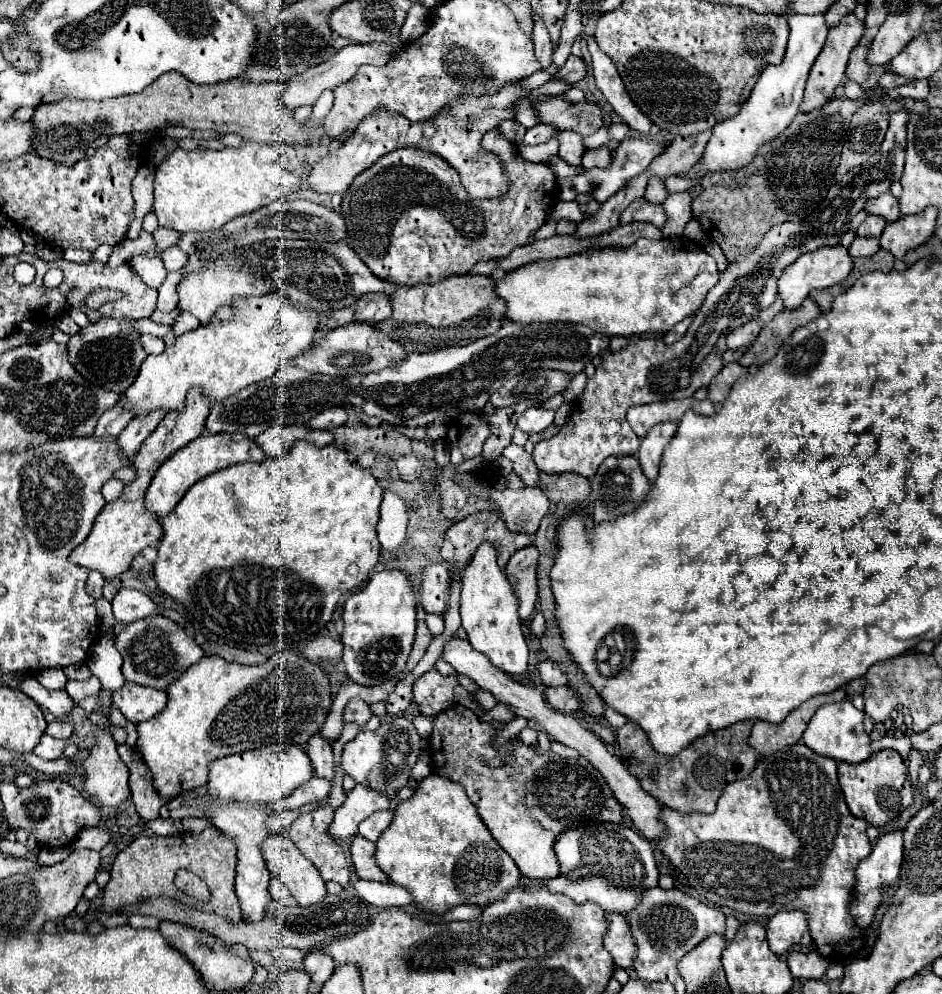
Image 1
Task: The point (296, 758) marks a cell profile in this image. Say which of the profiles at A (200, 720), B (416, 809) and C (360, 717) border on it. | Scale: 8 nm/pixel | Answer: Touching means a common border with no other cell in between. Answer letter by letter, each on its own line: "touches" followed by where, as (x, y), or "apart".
A: touches (250, 750)
B: apart
C: apart

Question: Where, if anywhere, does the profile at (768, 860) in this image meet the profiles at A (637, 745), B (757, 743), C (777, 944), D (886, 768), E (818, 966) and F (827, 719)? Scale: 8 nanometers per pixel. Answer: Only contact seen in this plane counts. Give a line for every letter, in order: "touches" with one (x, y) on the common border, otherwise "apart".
A: touches (717, 799)
B: touches (780, 750)
C: touches (805, 918)
D: touches (845, 799)
E: touches (823, 955)
F: touches (817, 753)

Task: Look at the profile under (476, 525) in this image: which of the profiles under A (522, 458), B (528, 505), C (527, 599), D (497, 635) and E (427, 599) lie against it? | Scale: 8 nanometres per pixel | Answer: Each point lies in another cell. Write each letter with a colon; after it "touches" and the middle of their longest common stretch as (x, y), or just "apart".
A: apart
B: touches (507, 526)
C: touches (513, 554)
D: touches (478, 549)
E: touches (448, 573)

